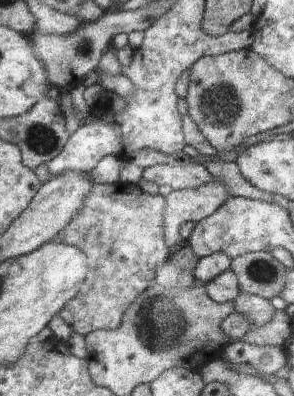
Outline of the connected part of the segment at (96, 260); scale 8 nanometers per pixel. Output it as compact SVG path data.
M118 182L116 184L94 184L94 186L90 189L90 192L86 195L84 199L84 206L80 209L80 212L76 213L76 216L72 217L70 224L63 231L60 231L52 241L62 242L64 244L69 244L75 247L78 247L86 256L90 258L90 262L94 264L92 268L90 268L90 274L85 276L84 282L81 287L77 290L76 296L69 300L63 306L63 309L59 312L60 318L70 326L71 332L78 332L78 334L82 334L82 336L86 336L88 333L98 329L104 329L105 331L117 330L117 328L121 325L123 314L126 312L126 309L132 304L133 300L136 300L136 297L139 294L142 294L150 285L154 283L154 278L157 274L158 268L169 258L169 248L166 246L164 240L164 223L163 223L163 212L166 206L165 196L156 192L154 194L147 193L143 191L138 184L123 184L122 182Z

